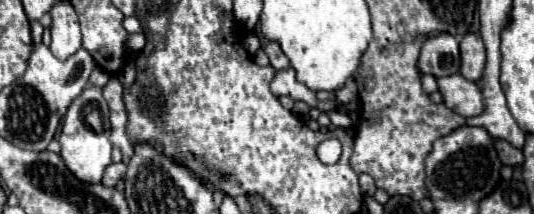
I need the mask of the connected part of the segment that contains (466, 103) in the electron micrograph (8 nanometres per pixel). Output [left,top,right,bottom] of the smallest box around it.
[438,74,484,118]

